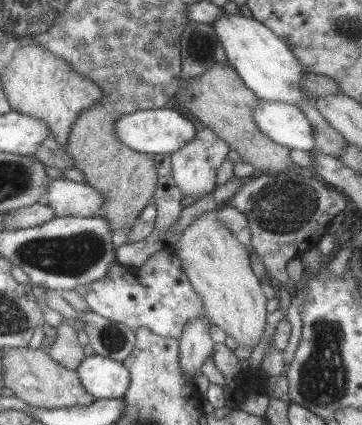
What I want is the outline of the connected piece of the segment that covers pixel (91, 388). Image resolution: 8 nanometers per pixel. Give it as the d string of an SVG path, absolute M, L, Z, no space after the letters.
M98 354L84 357L75 371L82 388L95 399L122 398L129 385L128 369Z

